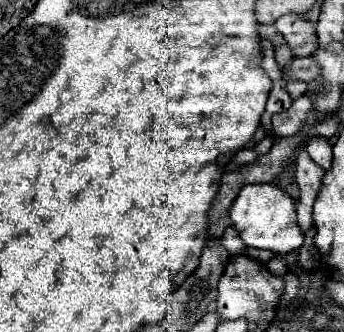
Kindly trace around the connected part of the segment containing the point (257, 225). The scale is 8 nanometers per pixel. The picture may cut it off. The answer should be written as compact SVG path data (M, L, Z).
M245 185L229 207L229 219L247 247L269 249L273 253L291 253L303 245L303 233L297 225L295 203L275 185Z

